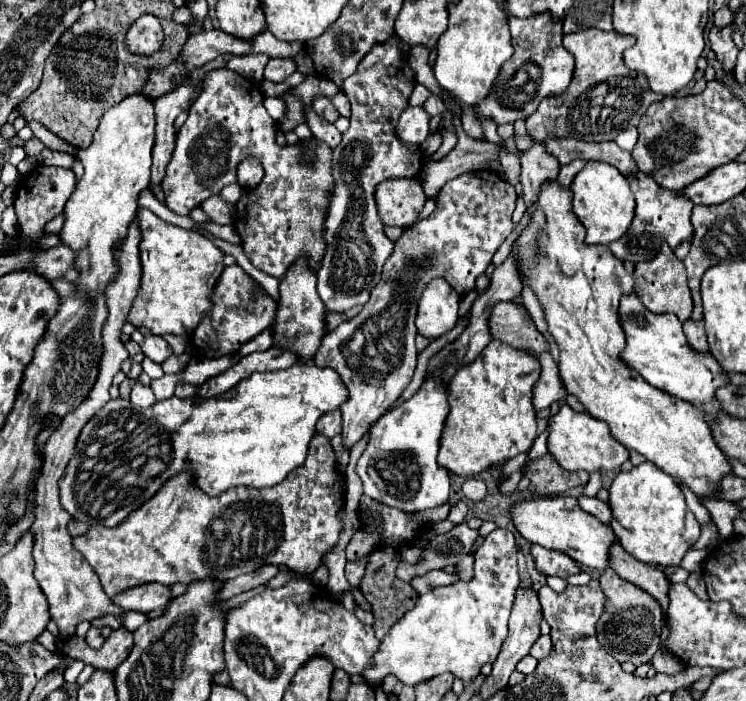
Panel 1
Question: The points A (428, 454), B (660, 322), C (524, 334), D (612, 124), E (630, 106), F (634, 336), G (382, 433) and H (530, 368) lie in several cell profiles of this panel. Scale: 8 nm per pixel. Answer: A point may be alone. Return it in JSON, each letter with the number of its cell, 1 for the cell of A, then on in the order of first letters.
{"A":1,"B":2,"C":3,"D":4,"E":4,"F":2,"G":1,"H":5}

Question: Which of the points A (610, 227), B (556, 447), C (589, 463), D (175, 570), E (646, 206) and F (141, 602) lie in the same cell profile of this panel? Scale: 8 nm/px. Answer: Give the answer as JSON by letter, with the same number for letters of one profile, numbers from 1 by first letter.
{"A":1,"B":2,"C":2,"D":3,"E":4,"F":5}

